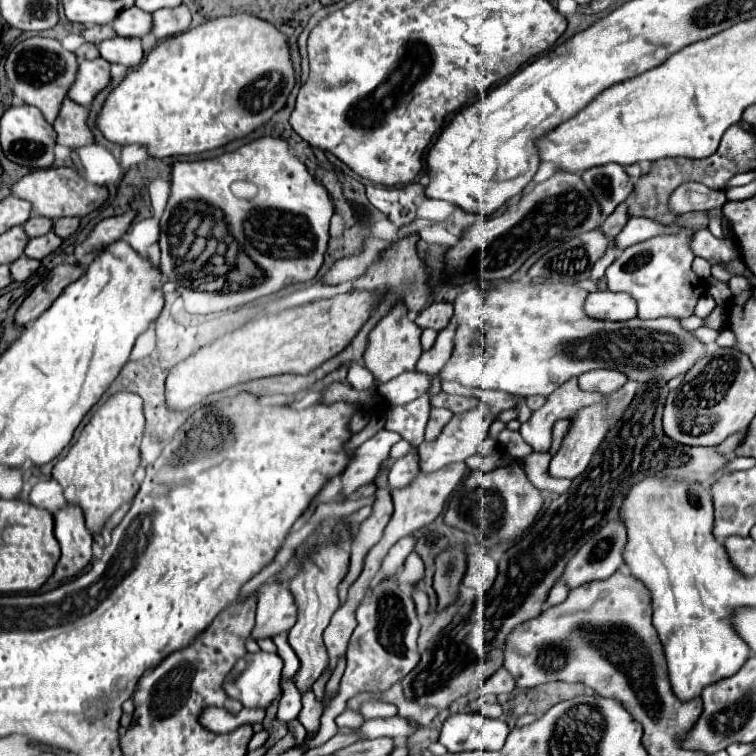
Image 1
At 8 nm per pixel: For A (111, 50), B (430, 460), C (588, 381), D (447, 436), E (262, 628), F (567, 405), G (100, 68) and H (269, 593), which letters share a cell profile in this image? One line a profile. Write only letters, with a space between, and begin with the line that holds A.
A
B D
C
E H
F
G

